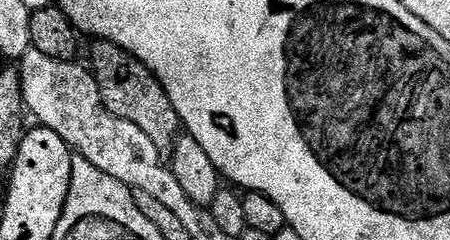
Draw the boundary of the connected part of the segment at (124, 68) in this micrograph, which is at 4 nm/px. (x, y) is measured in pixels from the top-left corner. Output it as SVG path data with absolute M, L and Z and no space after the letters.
M95 40L91 48L89 67L95 75L101 98L107 109L117 118L125 118L125 122L133 122L161 150L174 148L175 141L181 135L181 125L177 110L173 110L173 102L169 102L169 94L157 82L157 78L133 54L121 50L108 40Z

